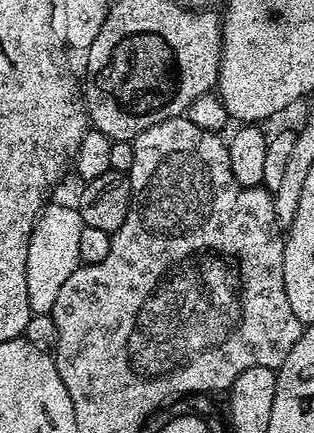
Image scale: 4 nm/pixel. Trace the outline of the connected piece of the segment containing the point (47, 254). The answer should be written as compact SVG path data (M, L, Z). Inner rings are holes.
M49 202L36 218L26 261L26 281L30 305L37 316L47 316L52 312L62 285L66 285L70 273L81 266L78 237L82 237L84 227L79 210L75 206L67 207L64 203Z

